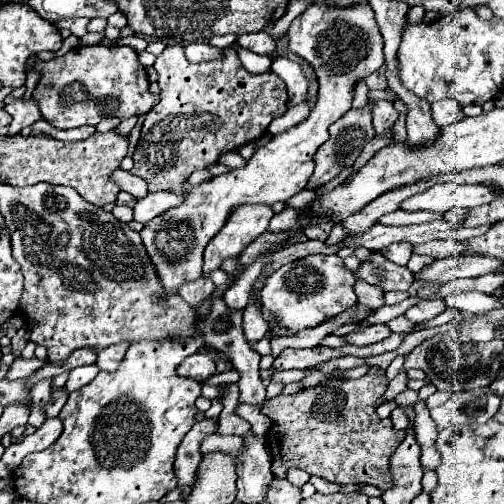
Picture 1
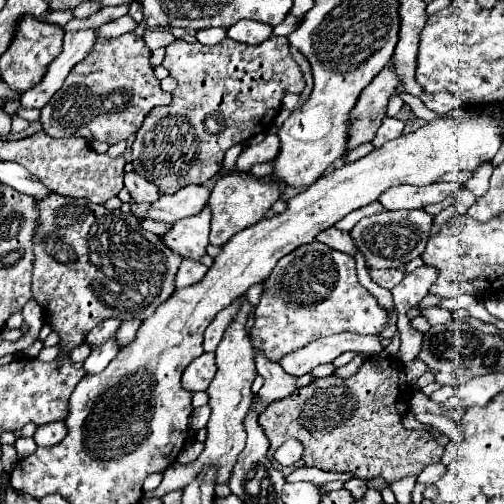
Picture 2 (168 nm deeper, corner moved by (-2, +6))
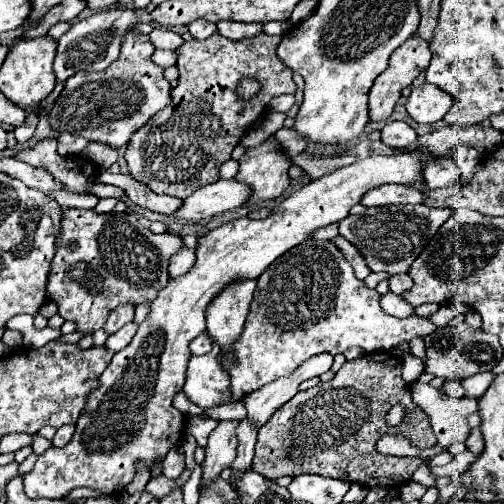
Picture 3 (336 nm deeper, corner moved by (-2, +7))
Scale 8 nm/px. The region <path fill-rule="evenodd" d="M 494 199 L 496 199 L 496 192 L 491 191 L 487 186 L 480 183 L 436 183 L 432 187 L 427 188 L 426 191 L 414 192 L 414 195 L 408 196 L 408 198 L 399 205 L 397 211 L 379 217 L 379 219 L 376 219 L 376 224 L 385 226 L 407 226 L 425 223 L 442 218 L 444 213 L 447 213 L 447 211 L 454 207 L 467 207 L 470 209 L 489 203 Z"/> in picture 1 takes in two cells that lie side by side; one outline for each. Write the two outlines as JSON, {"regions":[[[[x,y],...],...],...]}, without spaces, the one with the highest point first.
{"regions":[[[[454,182],[436,183],[426,191],[414,192],[402,201],[399,209],[414,213],[428,211],[443,216],[450,209],[475,208],[496,199],[496,192],[478,183],[458,184]]],[[[398,208],[397,211],[393,211],[391,214],[376,219],[376,224],[385,226],[407,226],[434,221],[434,219],[442,217],[443,216],[439,214],[431,214],[428,211],[415,211],[414,213],[410,213]]]]}

